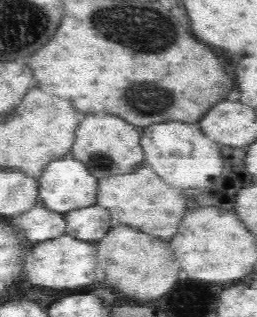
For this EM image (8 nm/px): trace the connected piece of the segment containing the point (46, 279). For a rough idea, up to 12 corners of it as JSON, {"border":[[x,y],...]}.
{"border":[[64,234],[24,257],[30,283],[94,283],[94,241]]}

